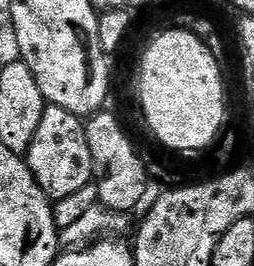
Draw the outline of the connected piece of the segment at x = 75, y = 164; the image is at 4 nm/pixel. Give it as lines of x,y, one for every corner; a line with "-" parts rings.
57,105
45,108
42,123
38,123
38,131
34,131
34,143
30,143
26,160
34,179
50,199
74,195
74,191
82,191
82,187
93,184
94,166
85,122
70,111
62,111
62,107

